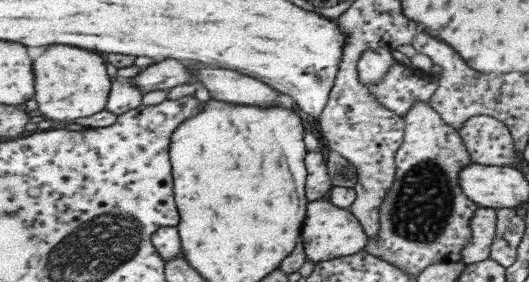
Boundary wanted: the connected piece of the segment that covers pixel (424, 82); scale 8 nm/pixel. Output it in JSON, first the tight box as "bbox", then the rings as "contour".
{"bbox":[367,62,439,116],"contour":[[[397,62],[393,69],[387,72],[385,78],[381,78],[381,82],[369,82],[367,85],[371,93],[377,97],[379,103],[383,103],[387,109],[393,111],[399,116],[407,116],[411,107],[415,105],[417,101],[425,101],[425,103],[430,103],[433,95],[437,89],[439,89],[439,80],[433,76],[433,74],[425,73],[425,71],[420,71],[415,69],[415,67],[401,64]]]}

